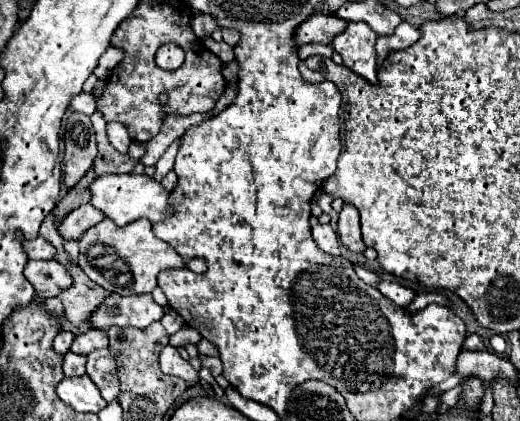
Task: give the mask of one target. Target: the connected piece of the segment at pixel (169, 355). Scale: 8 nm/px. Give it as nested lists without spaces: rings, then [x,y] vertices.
[[[165,346],[165,350],[163,350],[161,356],[159,356],[159,364],[161,364],[161,370],[163,370],[165,374],[181,376],[187,384],[195,384],[195,382],[199,380],[197,370],[195,370],[187,360],[183,360],[183,358],[177,354],[177,348],[173,348],[173,346]]]

